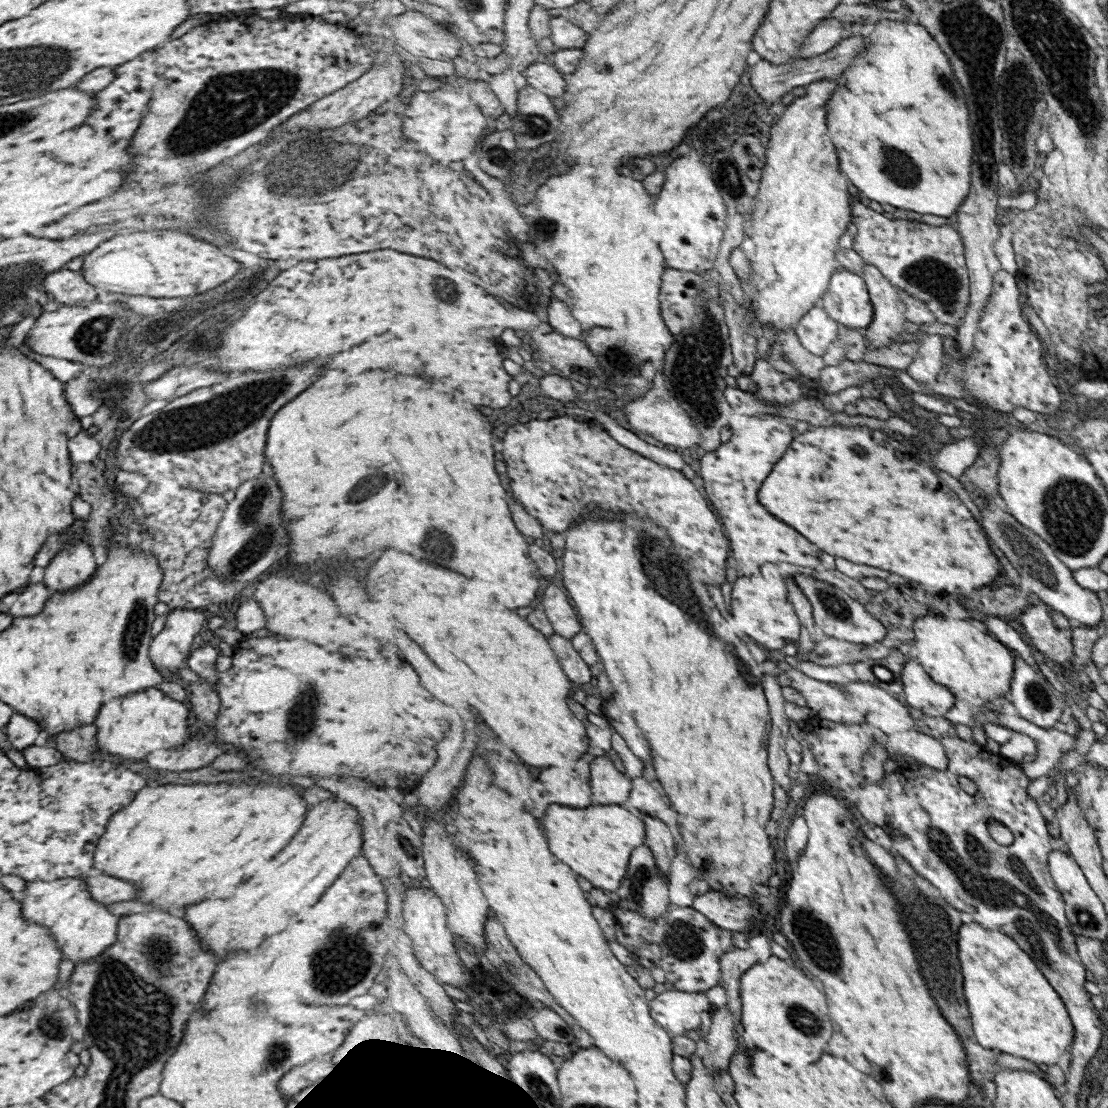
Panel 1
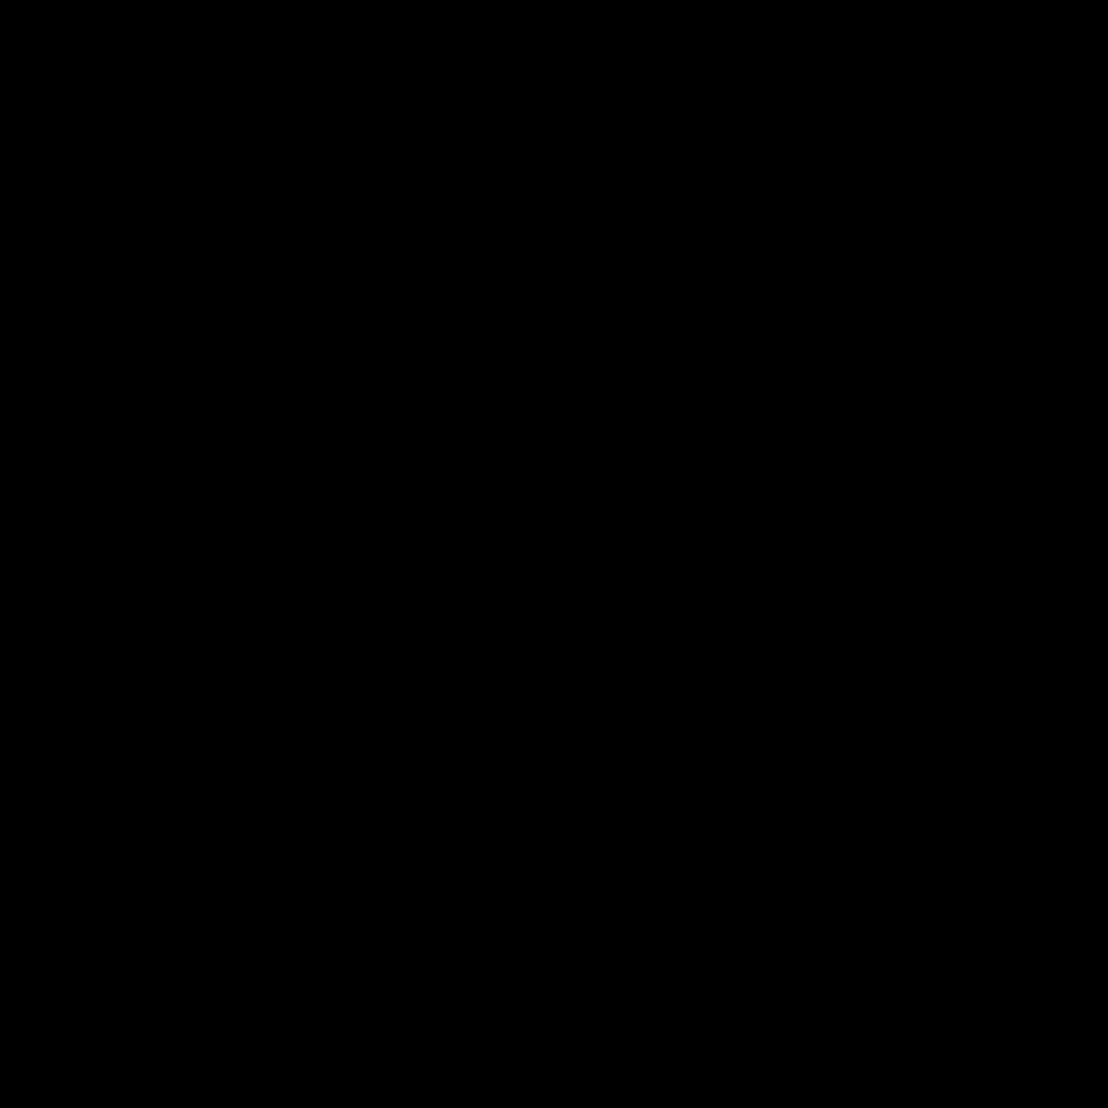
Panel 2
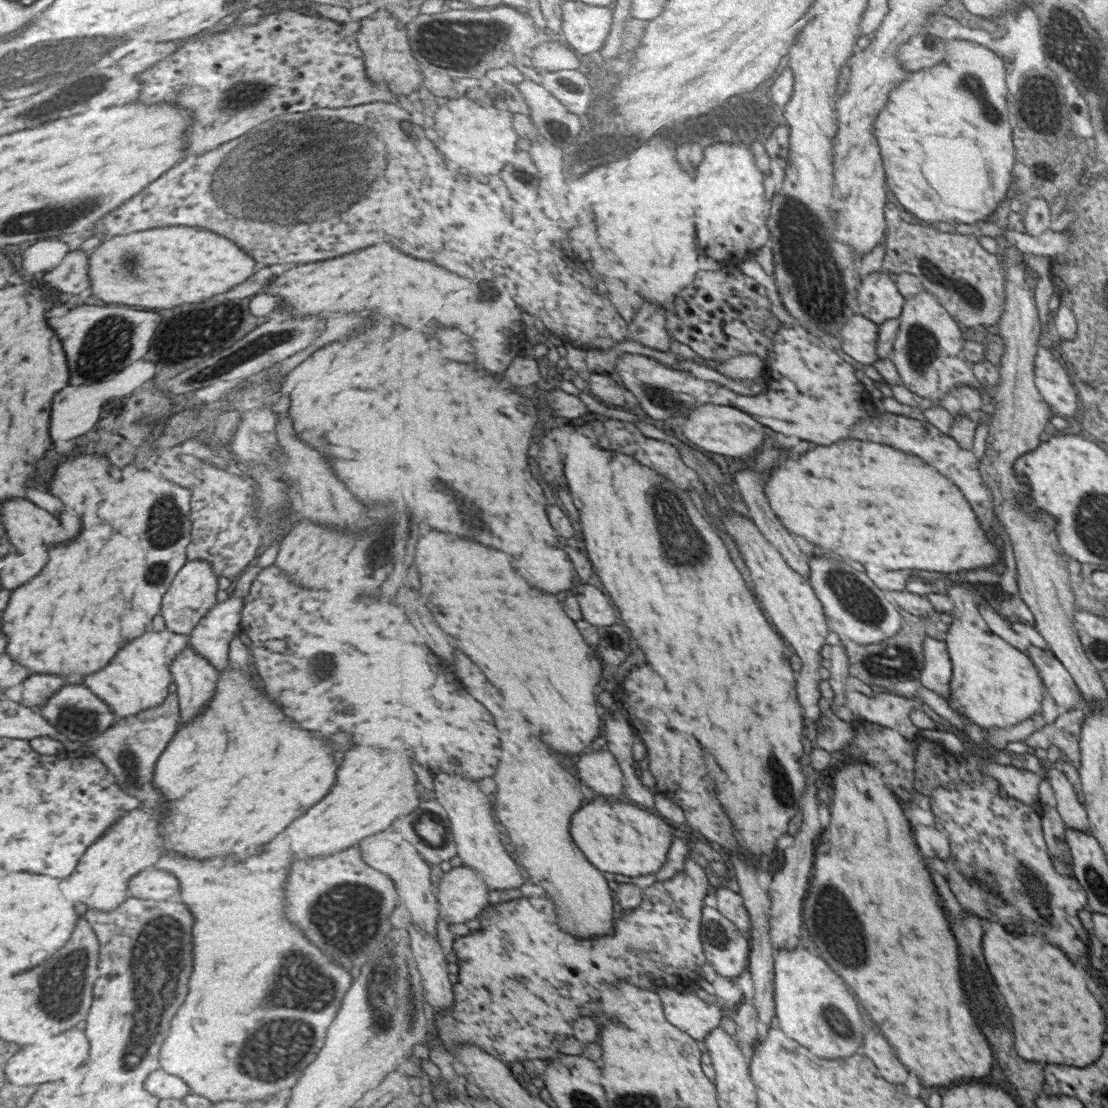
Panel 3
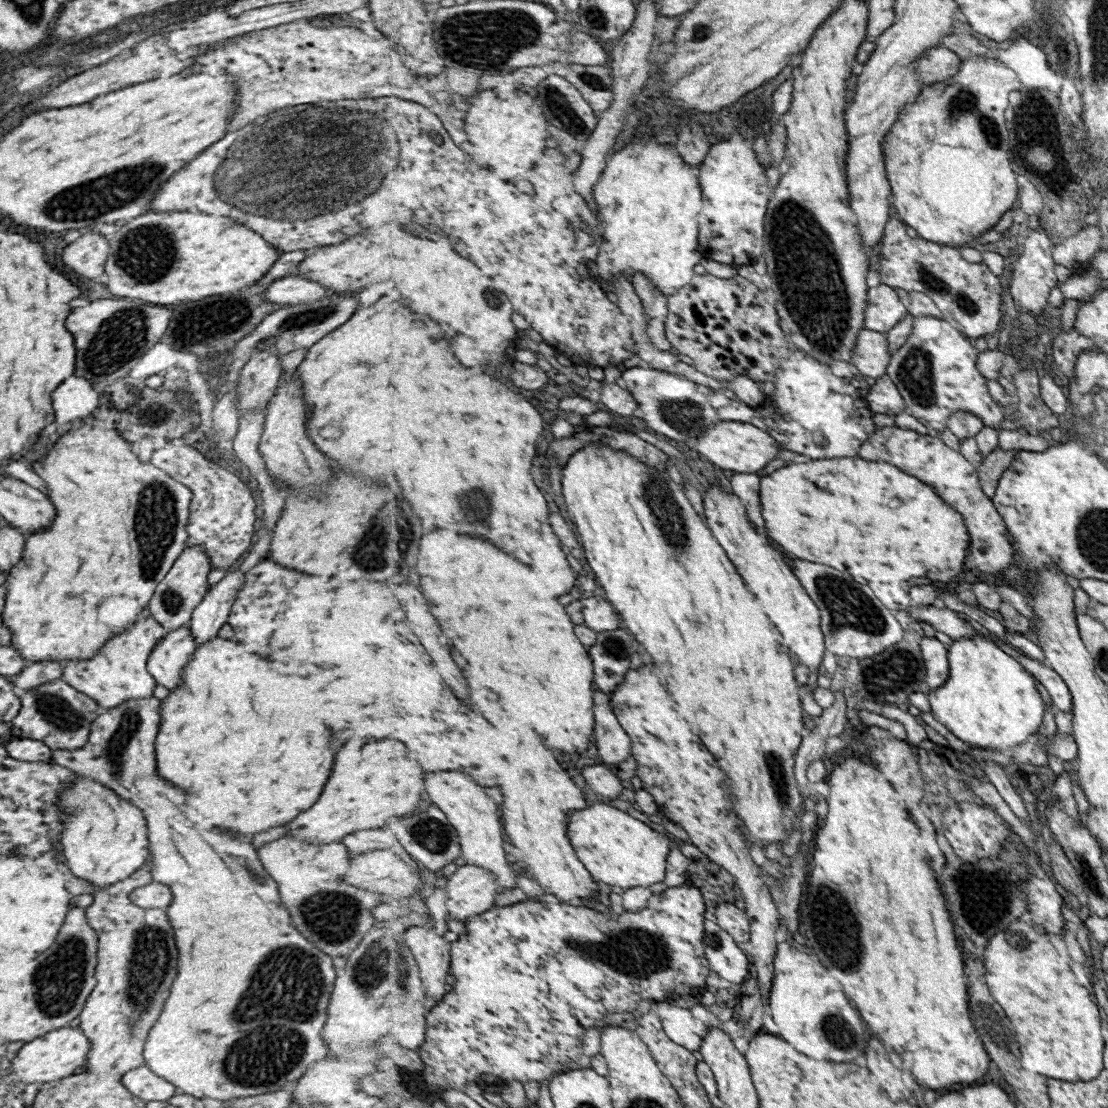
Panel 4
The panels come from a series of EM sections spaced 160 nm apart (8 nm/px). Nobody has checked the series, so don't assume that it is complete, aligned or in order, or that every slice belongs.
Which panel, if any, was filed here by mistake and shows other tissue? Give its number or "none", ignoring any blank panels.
none

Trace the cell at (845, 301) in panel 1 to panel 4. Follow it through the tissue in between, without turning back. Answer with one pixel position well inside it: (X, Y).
(886, 310)

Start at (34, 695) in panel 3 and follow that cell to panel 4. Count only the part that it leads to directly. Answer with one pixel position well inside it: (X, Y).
(35, 673)

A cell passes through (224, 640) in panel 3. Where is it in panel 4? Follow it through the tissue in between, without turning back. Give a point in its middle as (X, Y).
(213, 611)

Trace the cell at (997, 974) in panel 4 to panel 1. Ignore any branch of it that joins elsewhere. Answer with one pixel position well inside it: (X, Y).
(1013, 1008)

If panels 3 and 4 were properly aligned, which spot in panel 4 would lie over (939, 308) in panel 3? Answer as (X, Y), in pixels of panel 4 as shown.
(929, 315)

